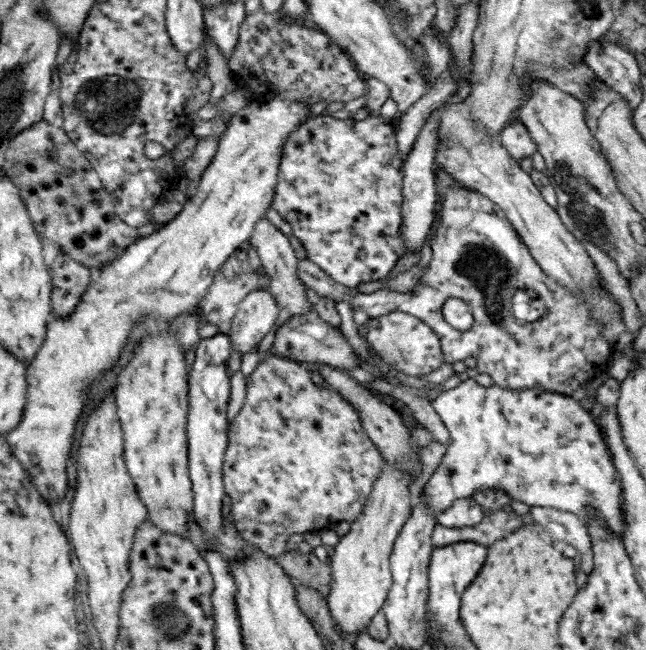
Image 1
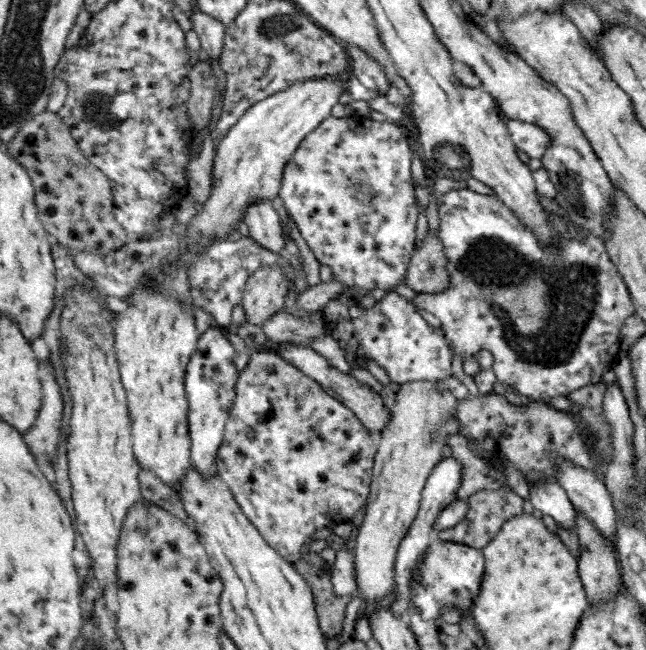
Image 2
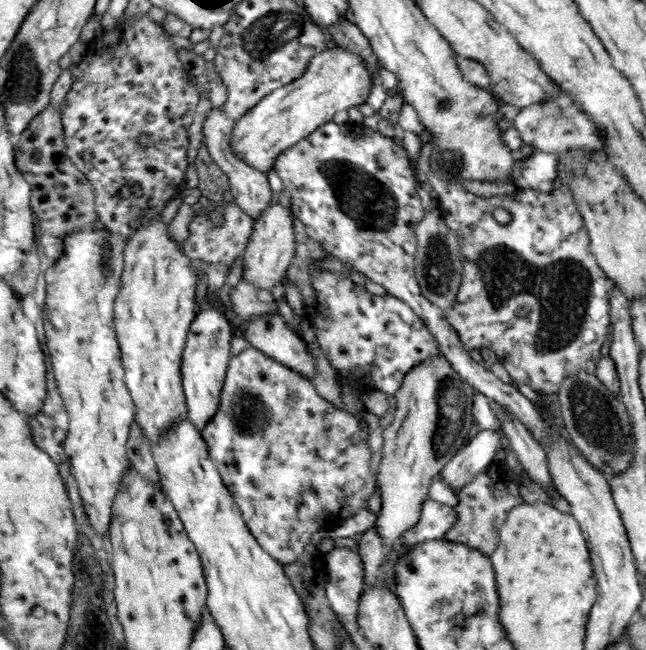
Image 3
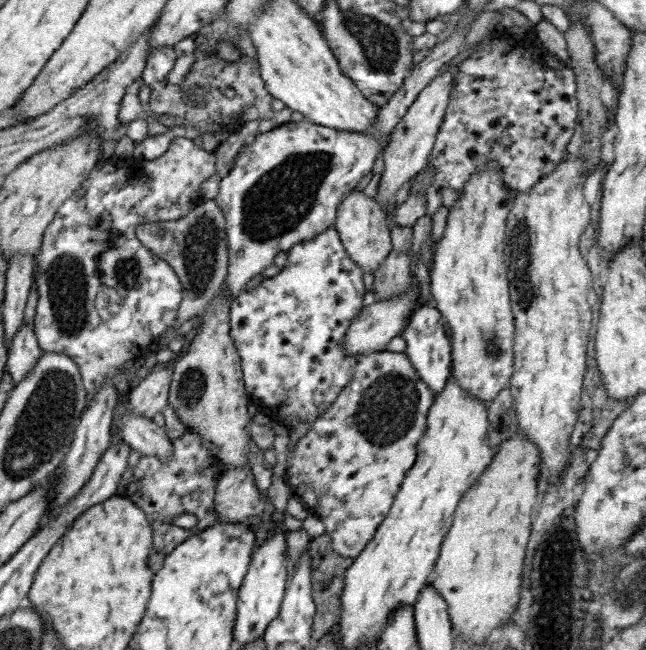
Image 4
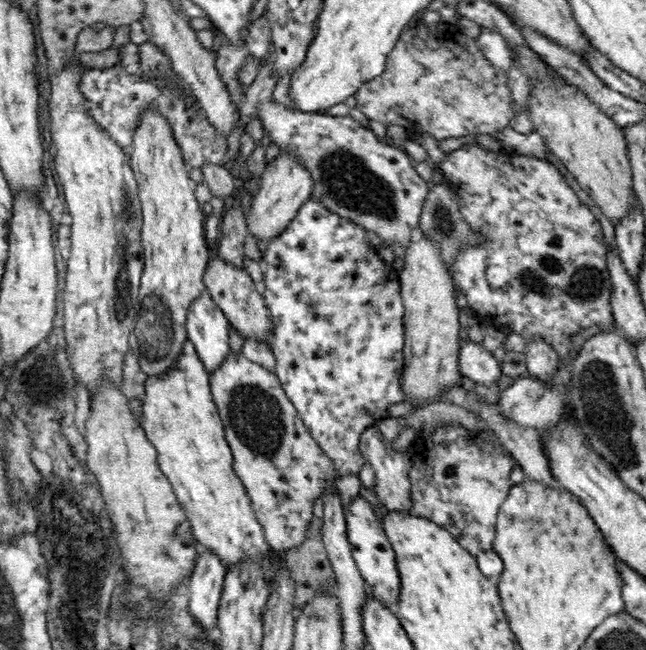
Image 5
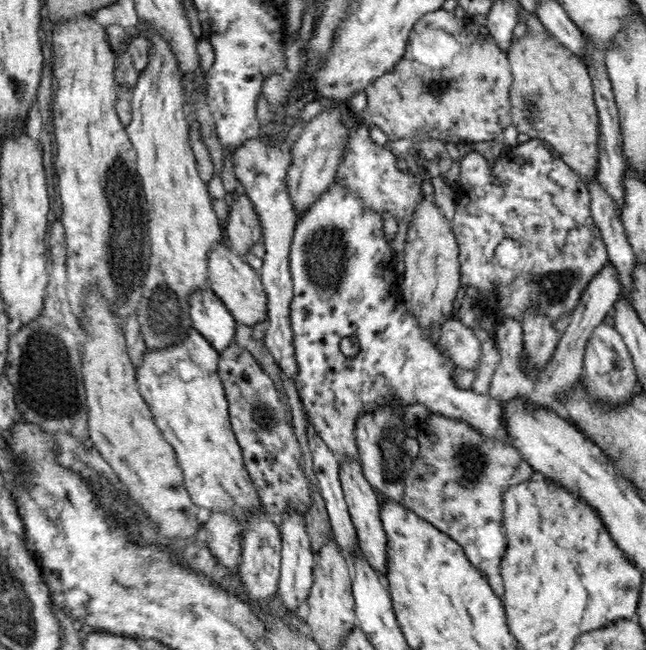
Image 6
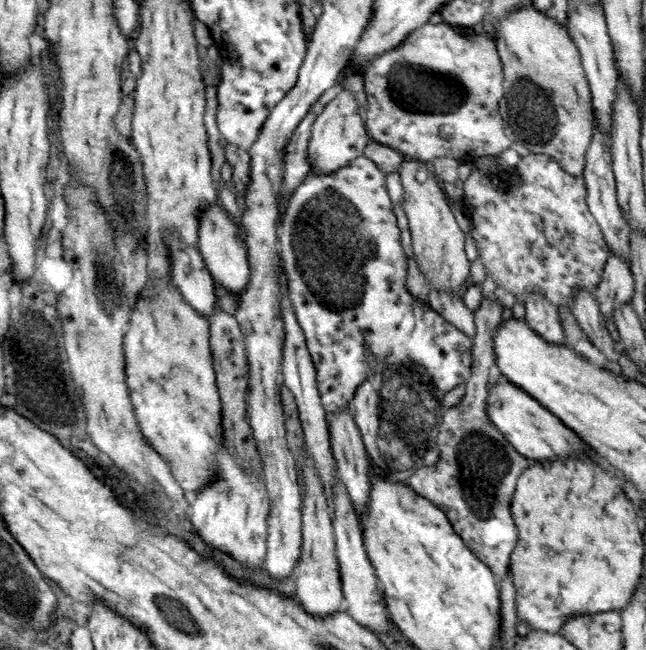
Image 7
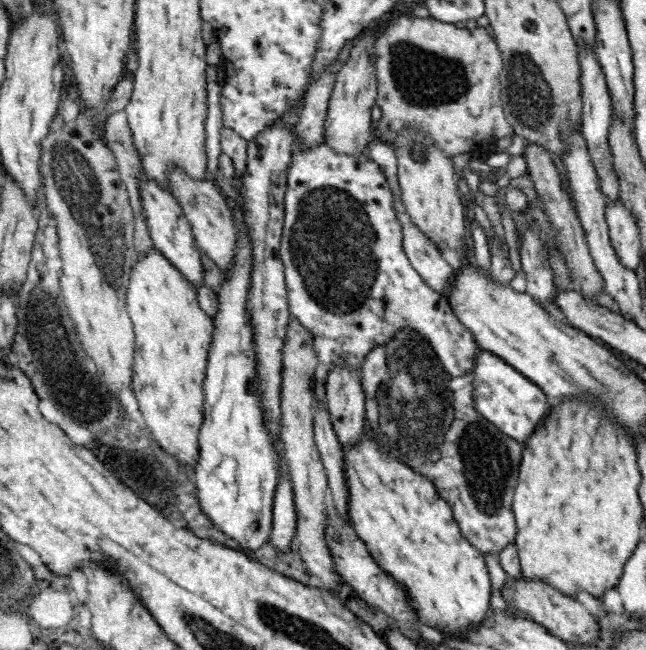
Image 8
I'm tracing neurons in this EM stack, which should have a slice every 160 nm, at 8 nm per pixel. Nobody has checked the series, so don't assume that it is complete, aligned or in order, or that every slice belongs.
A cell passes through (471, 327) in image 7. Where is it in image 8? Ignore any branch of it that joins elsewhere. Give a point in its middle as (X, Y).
(426, 257)

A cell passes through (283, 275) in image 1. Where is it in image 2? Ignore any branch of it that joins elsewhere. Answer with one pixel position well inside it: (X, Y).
(264, 223)

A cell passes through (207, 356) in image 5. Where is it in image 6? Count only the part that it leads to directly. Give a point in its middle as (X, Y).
(210, 317)

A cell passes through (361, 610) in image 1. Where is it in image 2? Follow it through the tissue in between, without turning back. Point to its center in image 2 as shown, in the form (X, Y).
(412, 445)

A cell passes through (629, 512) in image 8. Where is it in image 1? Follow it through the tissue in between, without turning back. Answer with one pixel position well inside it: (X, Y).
(513, 612)

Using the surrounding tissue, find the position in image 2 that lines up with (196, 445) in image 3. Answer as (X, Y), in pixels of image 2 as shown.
(205, 443)

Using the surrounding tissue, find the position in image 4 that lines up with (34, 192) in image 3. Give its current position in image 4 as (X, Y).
(599, 186)

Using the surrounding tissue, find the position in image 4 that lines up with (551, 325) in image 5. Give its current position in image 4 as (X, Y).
(98, 329)

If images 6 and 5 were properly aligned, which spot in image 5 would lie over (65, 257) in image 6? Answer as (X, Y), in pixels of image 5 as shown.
(74, 256)

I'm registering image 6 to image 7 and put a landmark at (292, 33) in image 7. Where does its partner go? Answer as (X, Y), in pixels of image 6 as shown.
(288, 17)

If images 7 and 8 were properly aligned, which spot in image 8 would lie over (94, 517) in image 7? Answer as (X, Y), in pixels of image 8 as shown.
(100, 516)

